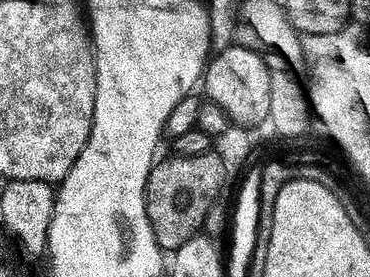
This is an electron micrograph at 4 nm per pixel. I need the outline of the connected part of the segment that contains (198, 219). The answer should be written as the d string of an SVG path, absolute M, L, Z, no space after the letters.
M214 151L195 158L174 155L167 157L166 161L158 160L151 171L149 185L145 188L145 210L149 216L151 227L155 231L155 239L159 243L159 247L166 254L173 255L187 243L191 243L191 239L195 239L204 230L208 212L211 211L215 201L226 192L224 190L225 182L230 180L230 176L223 159Z

